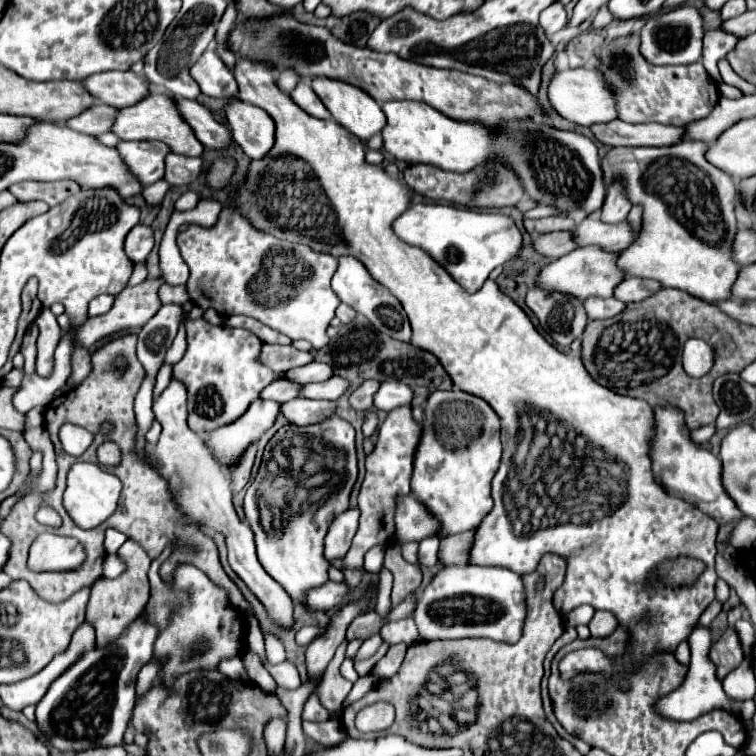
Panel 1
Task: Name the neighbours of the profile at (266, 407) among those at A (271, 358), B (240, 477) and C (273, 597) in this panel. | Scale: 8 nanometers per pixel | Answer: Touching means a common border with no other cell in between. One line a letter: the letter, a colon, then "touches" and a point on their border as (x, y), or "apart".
A: apart
B: touches (242, 456)
C: touches (213, 456)

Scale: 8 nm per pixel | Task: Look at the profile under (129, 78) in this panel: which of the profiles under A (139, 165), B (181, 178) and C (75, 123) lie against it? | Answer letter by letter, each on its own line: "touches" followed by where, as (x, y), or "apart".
A: apart
B: apart
C: touches (106, 104)

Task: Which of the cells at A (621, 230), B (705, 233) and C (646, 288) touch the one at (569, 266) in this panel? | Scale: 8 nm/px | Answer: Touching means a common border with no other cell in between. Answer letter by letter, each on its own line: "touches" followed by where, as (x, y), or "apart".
A: touches (598, 246)
B: touches (618, 267)
C: touches (615, 286)

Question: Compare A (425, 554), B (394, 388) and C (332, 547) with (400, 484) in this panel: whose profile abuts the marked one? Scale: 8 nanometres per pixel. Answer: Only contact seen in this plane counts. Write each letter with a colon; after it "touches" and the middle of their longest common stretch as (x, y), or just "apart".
A: apart
B: touches (399, 405)
C: touches (352, 539)

